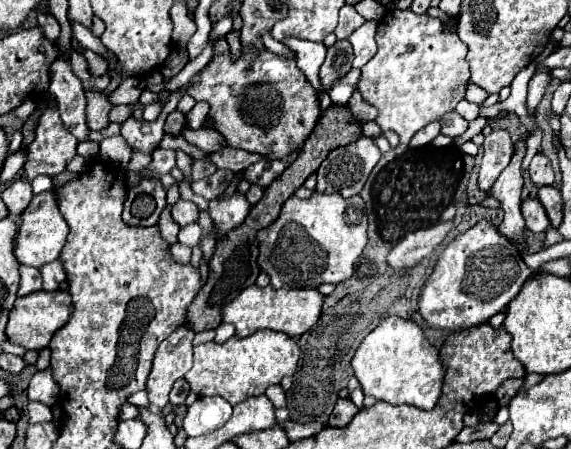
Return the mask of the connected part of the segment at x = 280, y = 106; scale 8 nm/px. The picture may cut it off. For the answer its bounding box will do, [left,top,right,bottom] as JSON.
[188,47,320,159]

